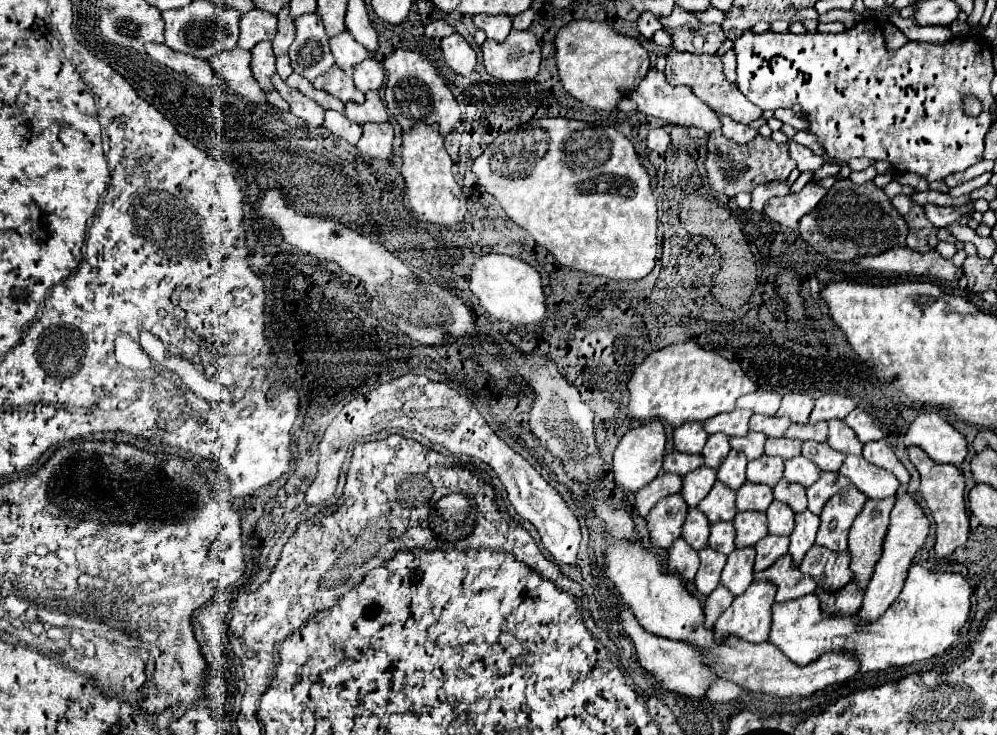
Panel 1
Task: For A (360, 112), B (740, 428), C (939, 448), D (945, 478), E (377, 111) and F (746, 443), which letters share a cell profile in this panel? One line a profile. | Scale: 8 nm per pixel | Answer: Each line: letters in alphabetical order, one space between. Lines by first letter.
A E
B
C
D
F

